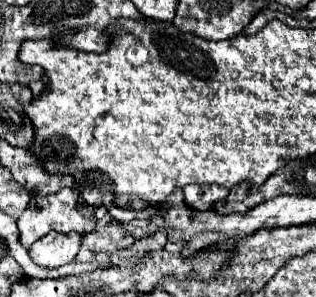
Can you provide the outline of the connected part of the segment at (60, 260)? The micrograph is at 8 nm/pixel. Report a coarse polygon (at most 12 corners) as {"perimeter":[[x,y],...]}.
{"perimeter":[[48,234],[30,248],[42,268],[74,262],[82,236]]}

